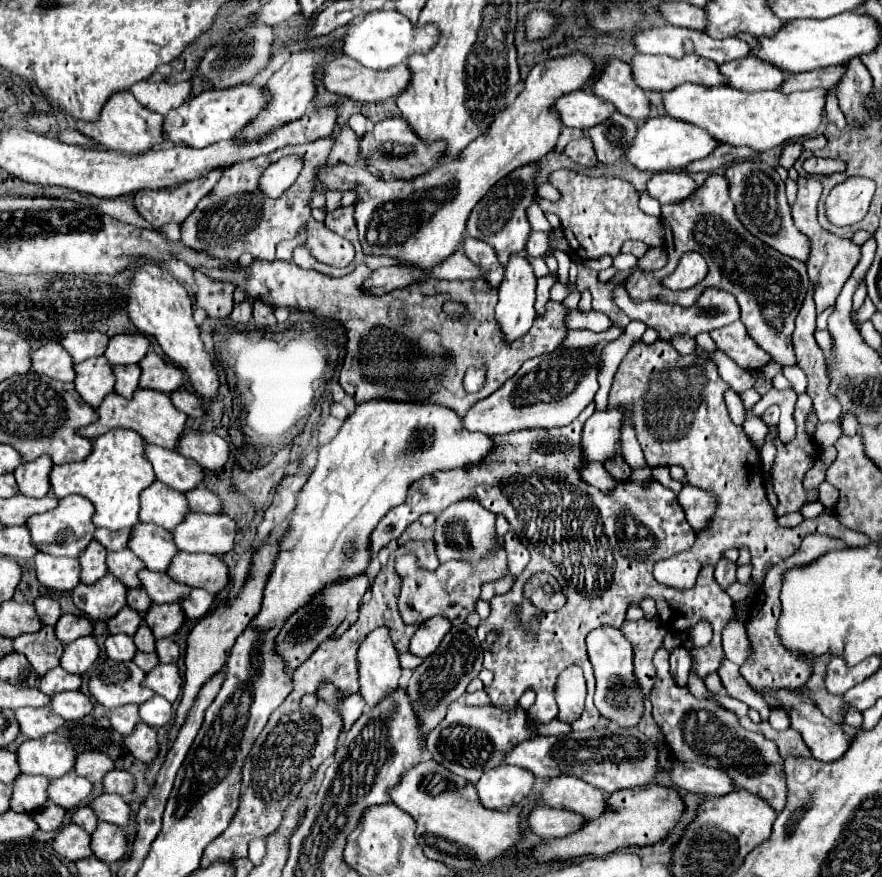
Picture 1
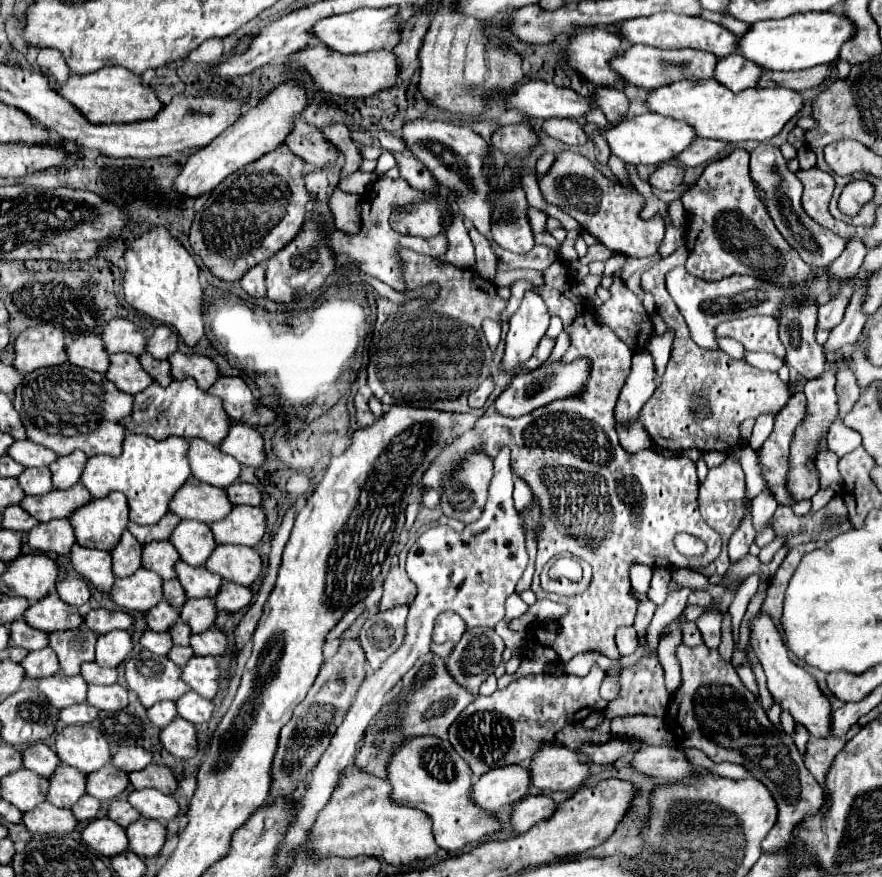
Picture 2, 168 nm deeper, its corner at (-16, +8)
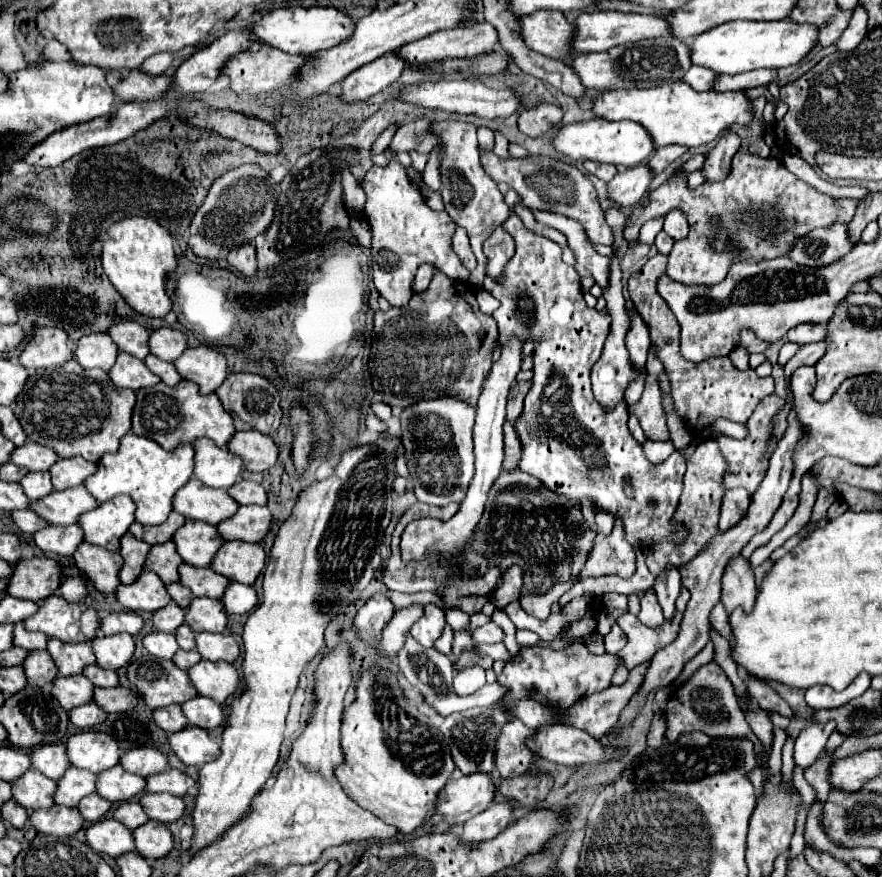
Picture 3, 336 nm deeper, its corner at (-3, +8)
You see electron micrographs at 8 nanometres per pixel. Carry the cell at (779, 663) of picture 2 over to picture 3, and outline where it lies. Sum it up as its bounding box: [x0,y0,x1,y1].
[721,555,757,613]

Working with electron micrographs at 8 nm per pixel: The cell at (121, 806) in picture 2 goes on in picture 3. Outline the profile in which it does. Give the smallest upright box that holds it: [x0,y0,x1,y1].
[113,801,149,829]

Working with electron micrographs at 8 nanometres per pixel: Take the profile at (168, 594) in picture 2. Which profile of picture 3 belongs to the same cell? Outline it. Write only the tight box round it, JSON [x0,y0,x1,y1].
[167,583,191,609]

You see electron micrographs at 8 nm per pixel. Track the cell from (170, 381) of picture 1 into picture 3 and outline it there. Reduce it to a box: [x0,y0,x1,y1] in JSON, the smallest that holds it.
[175,347,227,395]

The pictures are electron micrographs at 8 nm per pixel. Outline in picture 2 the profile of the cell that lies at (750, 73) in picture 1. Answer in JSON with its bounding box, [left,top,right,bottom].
[716,53,764,93]

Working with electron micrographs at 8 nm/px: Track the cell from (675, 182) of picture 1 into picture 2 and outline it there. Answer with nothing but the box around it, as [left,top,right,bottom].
[650,163,684,191]

